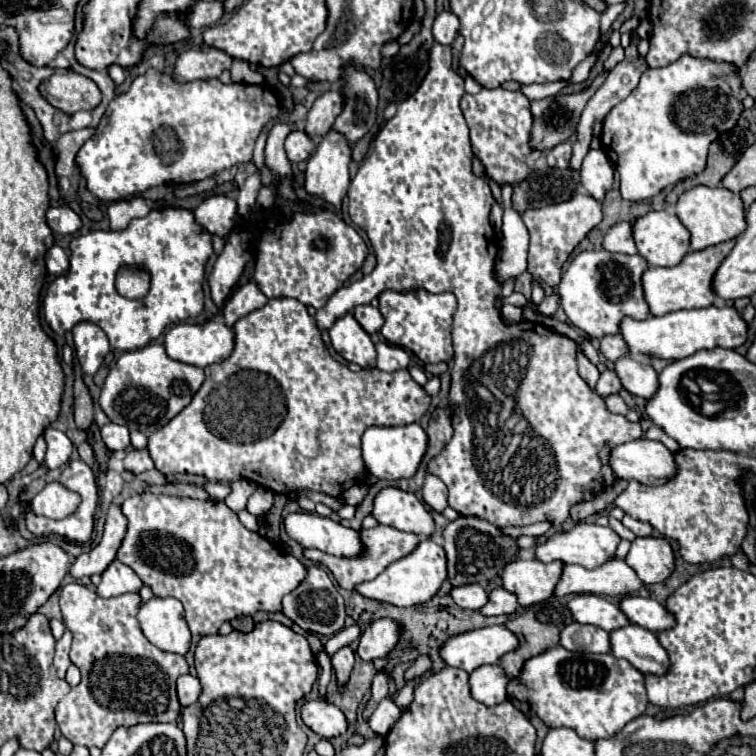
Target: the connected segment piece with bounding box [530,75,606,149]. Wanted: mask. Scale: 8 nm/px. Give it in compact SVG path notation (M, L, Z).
M606 75L596 77L588 89L576 95L554 95L540 101L532 101L532 145L538 149L552 149L558 143L568 141L568 137L576 131L576 123L582 115L582 109L602 85L604 77Z

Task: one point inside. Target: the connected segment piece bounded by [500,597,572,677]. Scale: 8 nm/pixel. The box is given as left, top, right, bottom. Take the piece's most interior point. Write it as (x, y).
(538, 629)

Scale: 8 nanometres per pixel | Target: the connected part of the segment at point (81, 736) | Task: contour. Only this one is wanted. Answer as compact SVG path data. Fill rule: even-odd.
M68 583L68 585L64 585L64 587L60 589L60 607L62 607L62 615L64 615L64 625L72 631L72 637L74 637L72 649L70 649L70 661L72 661L72 663L80 669L80 673L82 673L82 681L80 681L76 687L72 687L70 693L68 693L66 697L62 697L62 701L58 701L56 711L54 711L54 713L56 713L56 723L58 723L62 735L64 735L68 741L72 741L74 745L84 745L84 747L96 745L96 747L102 749L116 727L132 727L132 725L150 723L150 721L170 721L170 723L174 723L174 721L180 717L180 703L178 703L178 697L176 697L176 679L178 679L180 675L188 673L188 663L186 663L186 659L184 659L182 655L166 653L166 651L158 649L156 645L152 645L152 643L144 637L144 633L142 633L142 629L140 629L140 623L138 623L138 617L136 617L136 615L138 615L138 609L142 607L142 597L140 597L138 593L124 593L124 595L120 595L120 597L104 599L104 597L98 597L98 593L94 593L94 591L90 591L88 587L84 587L82 583Z

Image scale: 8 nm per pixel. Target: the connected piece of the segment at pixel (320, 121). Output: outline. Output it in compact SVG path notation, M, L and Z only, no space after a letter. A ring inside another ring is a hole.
M328 91L320 95L308 111L306 133L314 139L324 137L330 131L334 119L342 113L342 105L344 105L344 97L340 91Z

